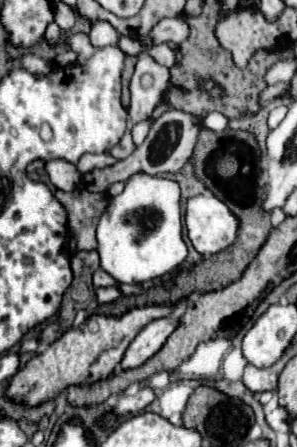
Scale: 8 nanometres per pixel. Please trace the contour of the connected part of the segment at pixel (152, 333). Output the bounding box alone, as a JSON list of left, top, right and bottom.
[122,318,178,368]

